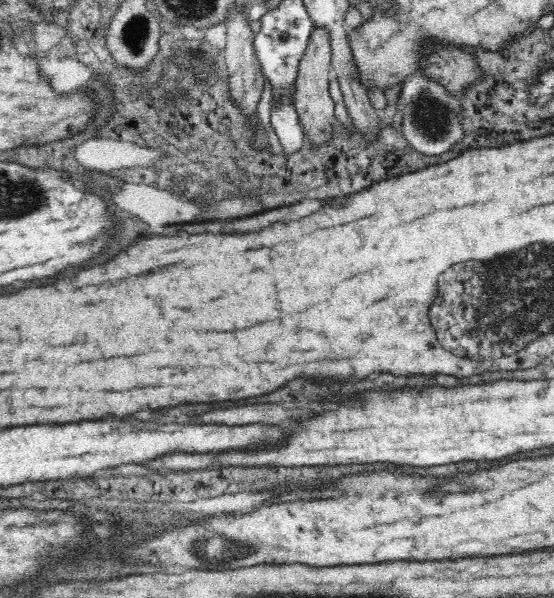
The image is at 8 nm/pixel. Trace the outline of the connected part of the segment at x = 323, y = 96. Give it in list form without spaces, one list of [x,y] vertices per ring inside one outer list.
[[[316,28],[309,37],[303,60],[300,62],[300,71],[295,81],[295,106],[298,112],[299,123],[309,137],[309,141],[320,145],[324,141],[330,141],[334,134],[334,102],[329,94],[329,79],[331,71],[330,42],[328,32],[322,28]]]

